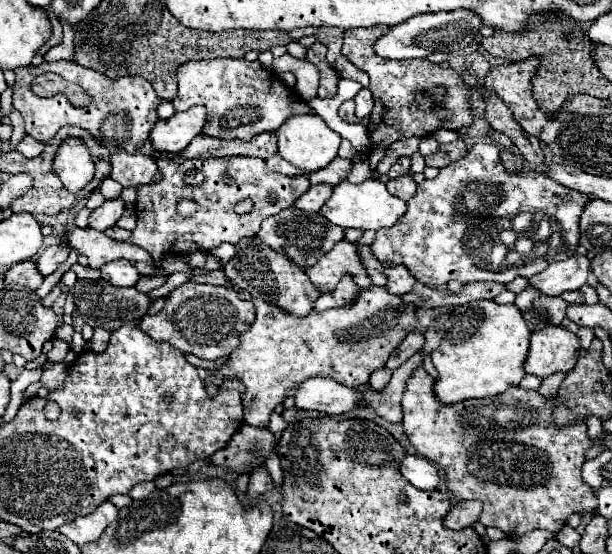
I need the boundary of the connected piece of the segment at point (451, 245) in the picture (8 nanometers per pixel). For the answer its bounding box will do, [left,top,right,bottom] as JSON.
[371,143,589,285]

